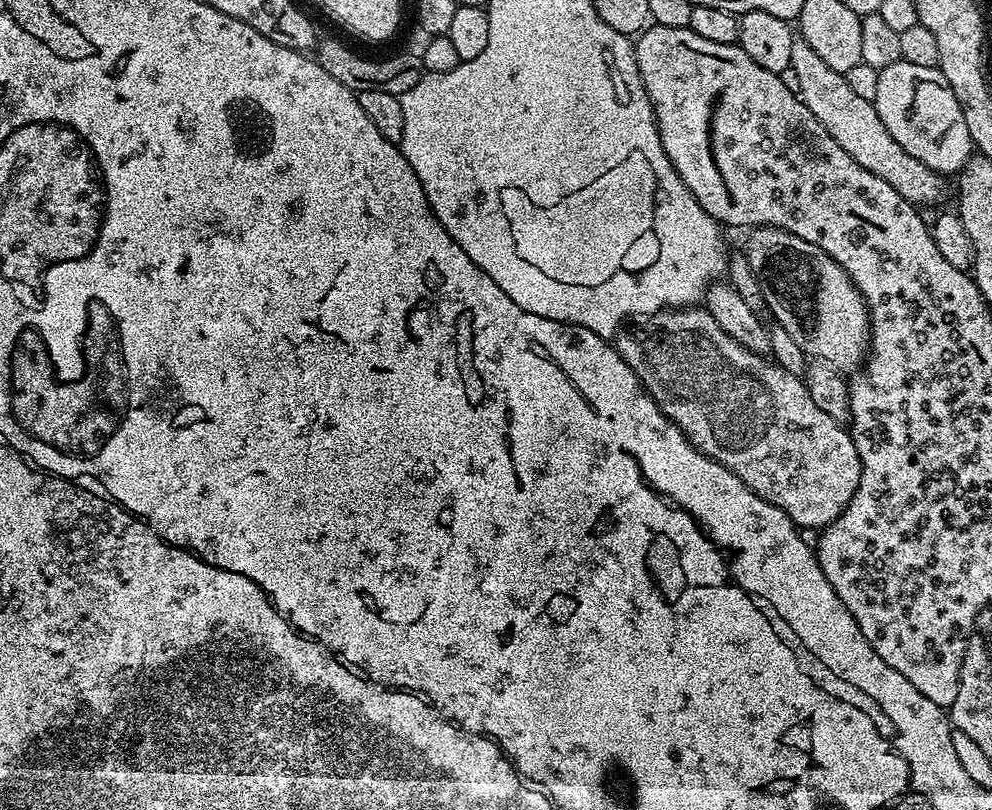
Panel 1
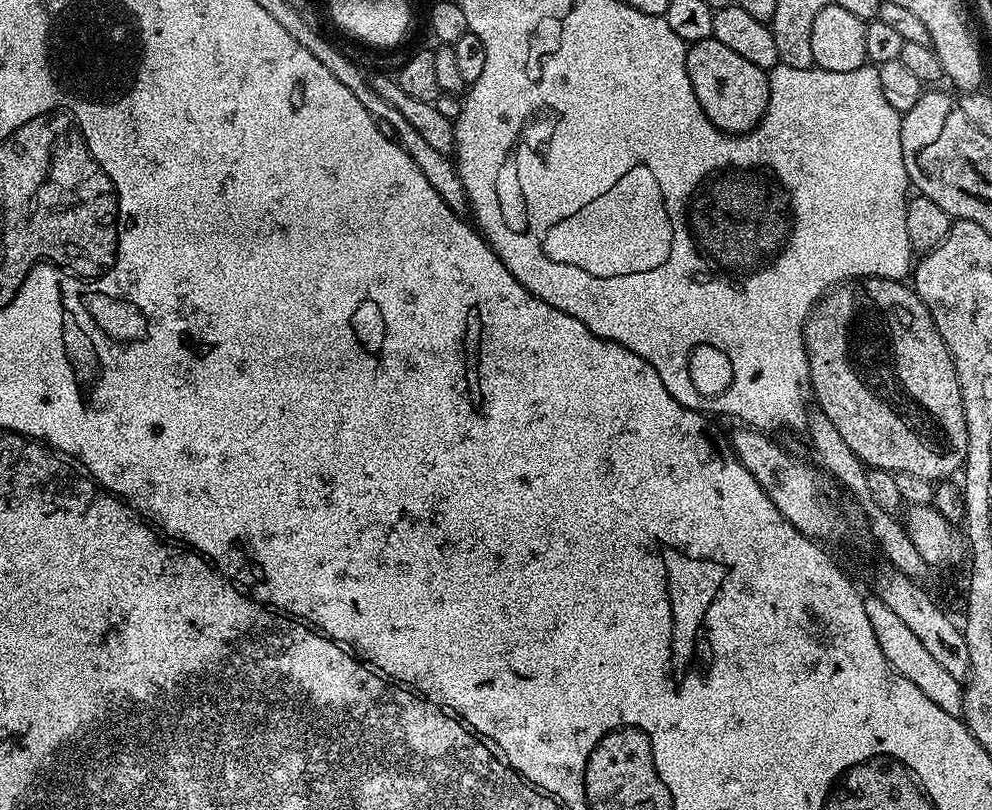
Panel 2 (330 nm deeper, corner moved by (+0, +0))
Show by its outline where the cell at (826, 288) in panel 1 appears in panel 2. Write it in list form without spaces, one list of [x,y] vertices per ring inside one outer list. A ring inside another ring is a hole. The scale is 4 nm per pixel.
[[[862,276],[859,280],[845,280],[837,284],[817,300],[804,326],[804,349],[808,355],[810,392],[814,400],[816,396],[815,407],[834,422],[834,427],[842,434],[845,444],[850,446],[850,450],[869,469],[880,469],[891,474],[905,472],[929,482],[944,482],[952,478],[955,472],[957,475],[968,458],[968,427],[962,406],[962,390],[958,386],[958,374],[950,358],[950,350],[946,350],[946,342],[942,342],[942,334],[938,334],[938,326],[934,326],[934,318],[930,310],[916,293],[915,287],[908,285],[907,288],[906,285],[907,283],[898,280]]]

